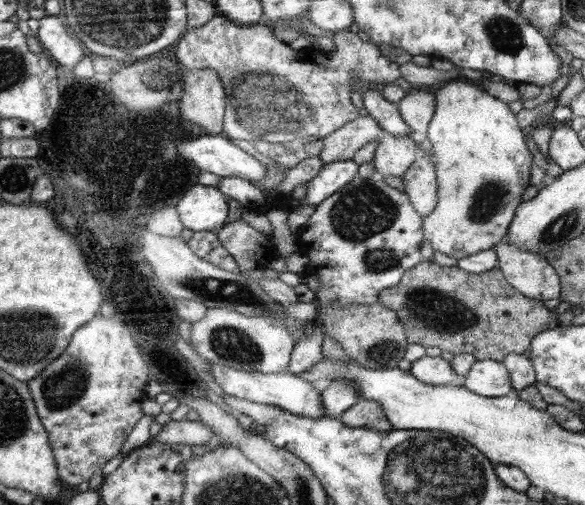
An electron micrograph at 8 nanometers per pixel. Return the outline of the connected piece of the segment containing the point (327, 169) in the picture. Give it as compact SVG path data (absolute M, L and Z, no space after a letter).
M353 159L324 163L317 176L307 184L305 204L313 204L313 206L321 204L345 184L350 183L358 175L359 167Z

